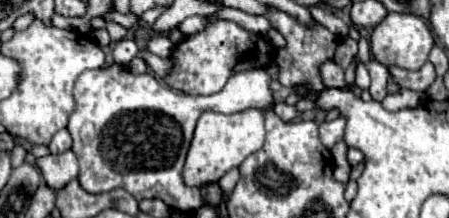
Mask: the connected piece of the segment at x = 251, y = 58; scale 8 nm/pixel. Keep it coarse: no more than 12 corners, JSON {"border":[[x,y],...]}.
{"border":[[232,21],[210,23],[172,53],[164,81],[210,95],[272,47]]}

